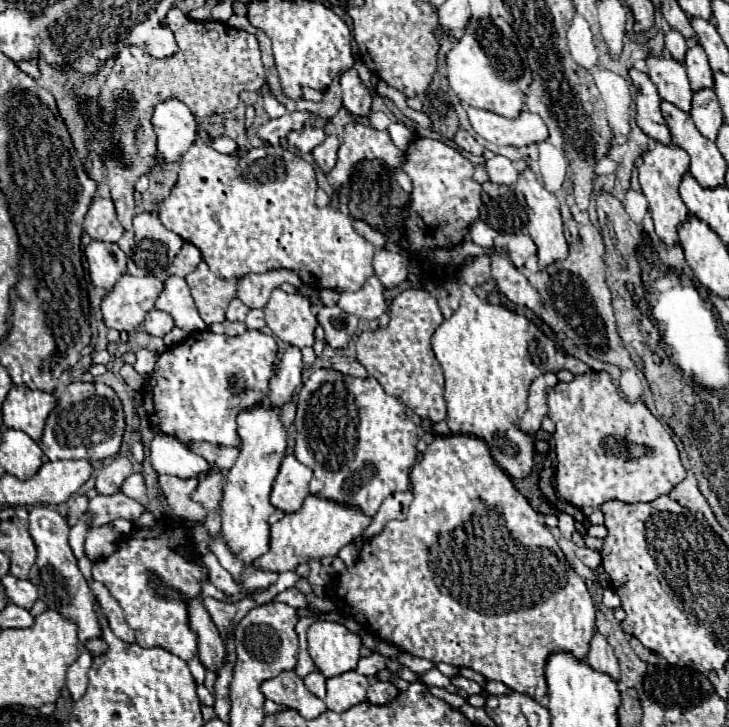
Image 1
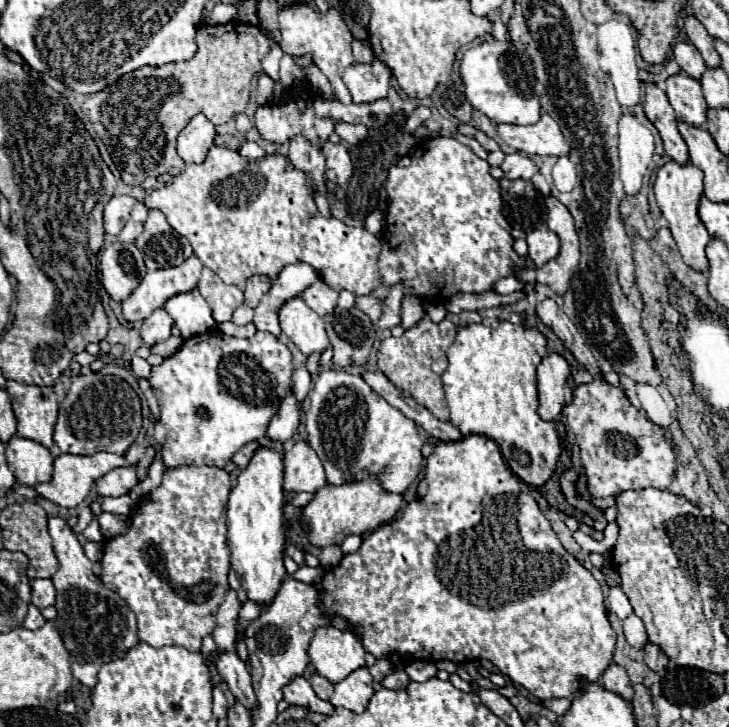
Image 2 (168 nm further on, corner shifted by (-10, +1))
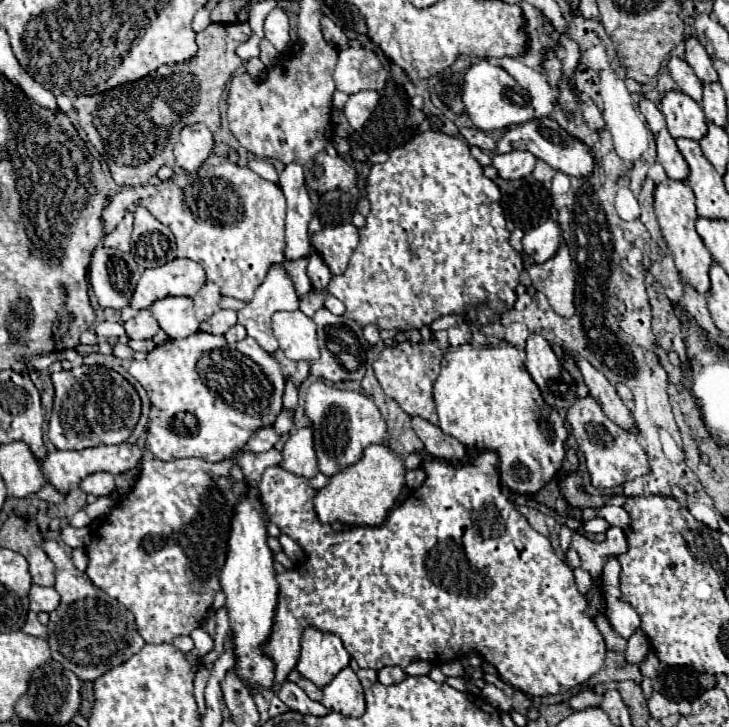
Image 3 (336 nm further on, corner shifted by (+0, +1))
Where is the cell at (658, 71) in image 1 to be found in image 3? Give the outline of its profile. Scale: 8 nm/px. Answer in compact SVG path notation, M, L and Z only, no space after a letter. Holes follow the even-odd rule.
M667 91L659 103L661 113L667 119L669 133L677 137L687 137L699 141L707 133L707 119L697 101L681 91Z

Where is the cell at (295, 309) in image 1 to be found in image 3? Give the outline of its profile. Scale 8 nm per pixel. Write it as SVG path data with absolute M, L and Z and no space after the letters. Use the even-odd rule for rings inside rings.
M277 311L273 315L273 333L287 359L315 361L319 357L315 323L303 311Z

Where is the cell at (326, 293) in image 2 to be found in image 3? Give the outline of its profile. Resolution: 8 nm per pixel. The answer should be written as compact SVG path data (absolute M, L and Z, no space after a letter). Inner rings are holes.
M441 131L415 135L403 147L393 149L385 165L377 163L371 167L367 199L371 203L371 213L367 215L365 227L359 229L359 247L347 271L339 277L331 277L325 289L311 289L301 295L299 307L307 317L313 317L313 313L323 307L327 295L343 301L347 307L345 315L361 327L375 323L379 329L421 329L433 319L449 313L465 315L467 323L485 325L513 307L523 259L509 245L499 187L483 175L483 167L469 153L467 141L449 137Z

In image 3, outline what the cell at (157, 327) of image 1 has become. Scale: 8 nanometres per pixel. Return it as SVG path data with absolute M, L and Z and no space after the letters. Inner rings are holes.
M149 309L139 311L137 317L127 321L123 327L131 339L151 339L159 331L159 323Z

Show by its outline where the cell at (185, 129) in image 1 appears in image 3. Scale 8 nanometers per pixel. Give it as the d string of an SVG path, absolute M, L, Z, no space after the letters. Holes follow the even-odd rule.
M193 123L181 129L173 153L179 167L183 167L185 171L197 171L199 165L209 157L211 149L213 149L211 131L201 123Z

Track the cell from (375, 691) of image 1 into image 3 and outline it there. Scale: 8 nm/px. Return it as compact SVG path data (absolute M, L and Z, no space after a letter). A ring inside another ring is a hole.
M383 667L381 671L379 671L379 681L383 683L383 685L395 685L395 683L399 683L399 681L403 681L407 675L405 675L405 671L401 669L401 667Z

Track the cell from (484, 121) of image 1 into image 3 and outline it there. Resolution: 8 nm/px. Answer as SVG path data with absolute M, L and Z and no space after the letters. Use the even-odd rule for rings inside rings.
M533 119L521 125L513 125L505 131L505 135L499 139L497 143L497 151L499 153L509 153L515 149L523 149L533 153L537 159L543 159L545 163L549 163L553 169L563 171L567 175L575 175L575 177L583 177L583 175L591 175L593 171L593 157L587 149L587 145L583 145L581 141L573 139L565 129L561 129L553 119Z

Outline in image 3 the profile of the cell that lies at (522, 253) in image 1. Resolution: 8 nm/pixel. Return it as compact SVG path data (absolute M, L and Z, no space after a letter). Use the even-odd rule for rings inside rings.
M549 219L549 223L543 223L525 233L523 251L535 263L545 263L549 257L557 253L559 241L561 241L561 229L555 221Z

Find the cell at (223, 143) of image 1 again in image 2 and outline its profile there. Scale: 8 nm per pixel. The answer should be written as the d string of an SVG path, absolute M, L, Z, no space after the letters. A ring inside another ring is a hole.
M243 143L243 147L239 149L239 153L243 155L243 157L247 157L247 159L253 159L253 161L257 161L257 159L261 159L261 157L265 157L267 153L265 153L265 149L261 149L257 143Z

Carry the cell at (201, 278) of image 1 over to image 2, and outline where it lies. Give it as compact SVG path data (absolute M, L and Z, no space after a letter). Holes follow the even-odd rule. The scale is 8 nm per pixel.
M203 269L201 279L199 279L199 291L205 297L205 301L209 303L211 311L213 311L213 319L217 323L223 321L231 321L231 313L243 305L243 291L235 285L225 285L217 273L213 273L211 269Z

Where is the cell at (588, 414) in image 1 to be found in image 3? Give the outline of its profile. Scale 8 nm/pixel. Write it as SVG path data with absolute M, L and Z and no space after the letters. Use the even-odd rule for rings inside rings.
M591 395L579 397L569 407L567 423L571 425L573 437L585 455L585 465L587 465L593 487L597 487L597 489L617 487L627 481L633 481L635 477L643 477L643 475L651 473L647 453L641 447L637 433L621 429L617 423L613 423Z

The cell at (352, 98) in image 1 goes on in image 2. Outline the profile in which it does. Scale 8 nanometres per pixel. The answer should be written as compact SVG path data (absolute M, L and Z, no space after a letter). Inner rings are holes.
M377 57L371 63L355 63L345 69L343 83L351 91L355 103L387 97L391 69Z

